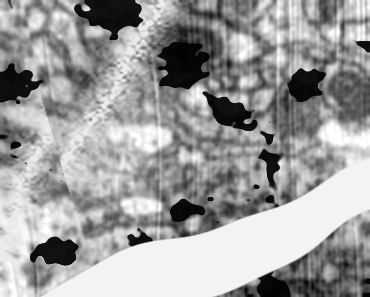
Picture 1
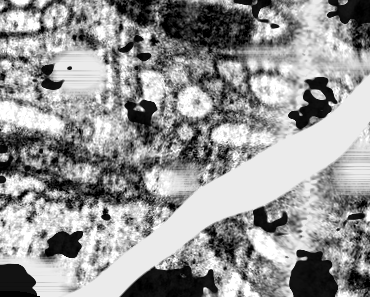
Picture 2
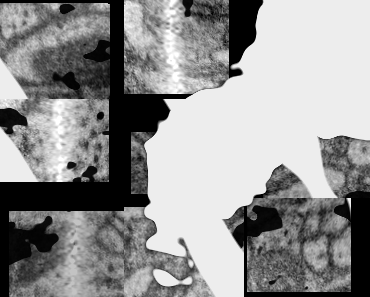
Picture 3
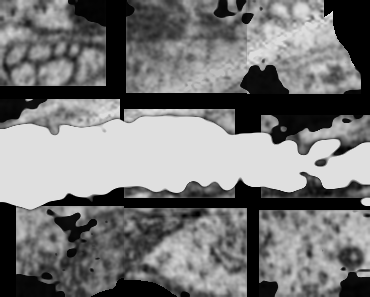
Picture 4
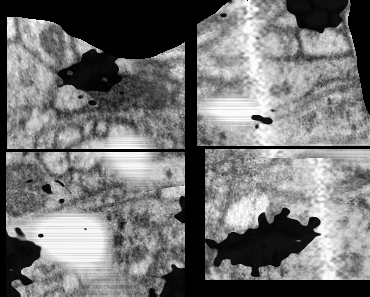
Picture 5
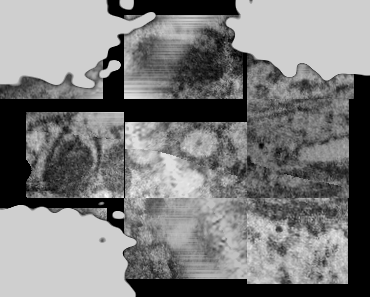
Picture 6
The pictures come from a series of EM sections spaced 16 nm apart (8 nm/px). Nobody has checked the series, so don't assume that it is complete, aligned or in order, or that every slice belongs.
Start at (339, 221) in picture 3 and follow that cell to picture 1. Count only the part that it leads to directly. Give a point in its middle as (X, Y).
(250, 81)

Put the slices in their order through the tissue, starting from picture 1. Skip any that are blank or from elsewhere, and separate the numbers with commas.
1, 5, 4, 6, 2, 3

